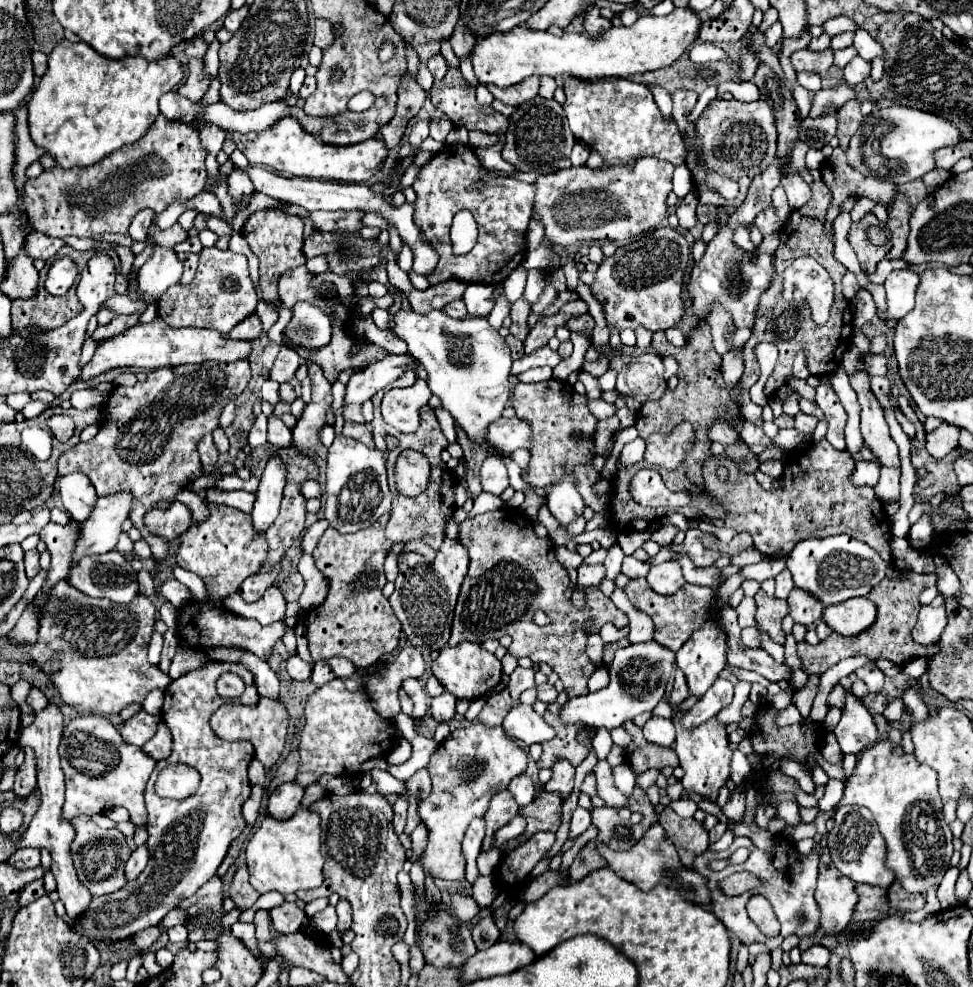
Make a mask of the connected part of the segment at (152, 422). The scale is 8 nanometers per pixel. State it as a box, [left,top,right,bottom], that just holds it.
[59,360,251,560]

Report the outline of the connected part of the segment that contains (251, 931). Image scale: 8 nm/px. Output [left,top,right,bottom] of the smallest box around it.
[231,922,267,958]

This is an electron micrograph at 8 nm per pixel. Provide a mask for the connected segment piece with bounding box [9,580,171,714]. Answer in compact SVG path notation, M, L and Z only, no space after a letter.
M61 580L55 590L51 590L47 606L43 606L39 646L17 648L9 644L9 650L21 656L23 662L37 662L39 666L43 666L51 654L59 654L61 670L51 674L51 682L61 698L79 714L119 714L129 704L143 704L151 690L165 690L171 682L167 674L147 662L153 622L155 608L145 596L135 598L135 602L127 606L115 606L107 600L89 598Z

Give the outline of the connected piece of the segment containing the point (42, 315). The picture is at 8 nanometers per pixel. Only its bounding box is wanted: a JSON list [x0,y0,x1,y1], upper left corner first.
[11,260,81,330]

